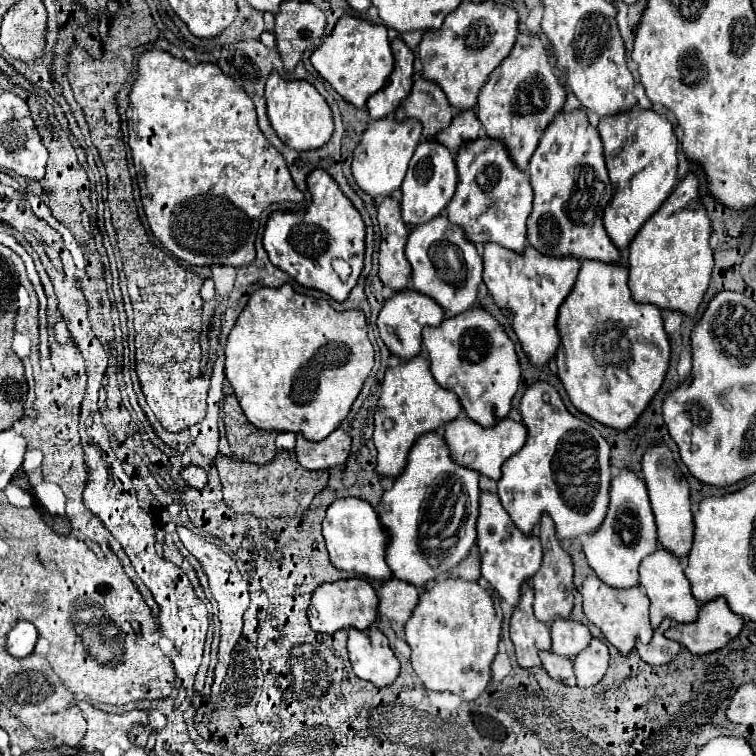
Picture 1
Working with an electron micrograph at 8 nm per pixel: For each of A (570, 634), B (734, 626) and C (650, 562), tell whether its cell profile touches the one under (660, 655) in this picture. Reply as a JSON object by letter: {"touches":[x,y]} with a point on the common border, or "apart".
{"A":"apart","B":{"touches":[670,638]},"C":{"touches":[663,621]}}

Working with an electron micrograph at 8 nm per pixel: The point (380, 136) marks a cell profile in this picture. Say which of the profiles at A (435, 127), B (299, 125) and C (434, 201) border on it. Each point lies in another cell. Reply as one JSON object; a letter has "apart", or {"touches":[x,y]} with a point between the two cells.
{"A":{"touches":[411,119]},"B":"apart","C":{"touches":[409,163]}}

